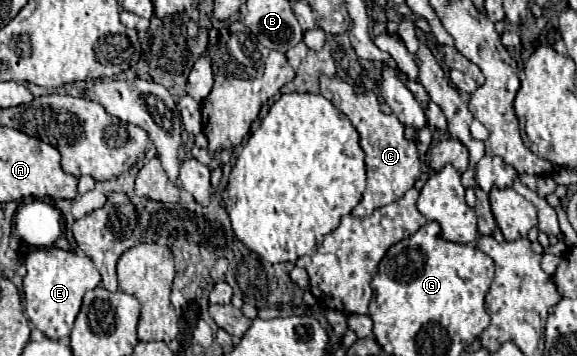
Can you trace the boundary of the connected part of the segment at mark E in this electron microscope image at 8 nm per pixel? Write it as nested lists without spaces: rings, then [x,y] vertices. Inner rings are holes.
[[[47,248],[47,250],[31,250],[25,258],[27,276],[23,278],[23,292],[25,292],[25,314],[39,328],[47,338],[59,340],[69,336],[73,322],[79,314],[83,294],[101,282],[101,274],[97,266],[83,254],[61,250],[61,248]]]

